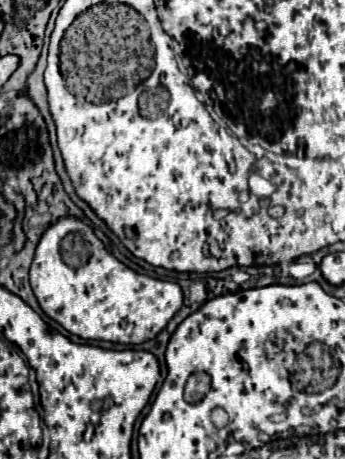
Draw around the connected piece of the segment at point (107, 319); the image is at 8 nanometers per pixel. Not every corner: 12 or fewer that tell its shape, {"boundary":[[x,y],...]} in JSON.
{"boundary":[[90,226],[42,234],[30,286],[82,340],[156,338],[176,282],[126,268]]}

